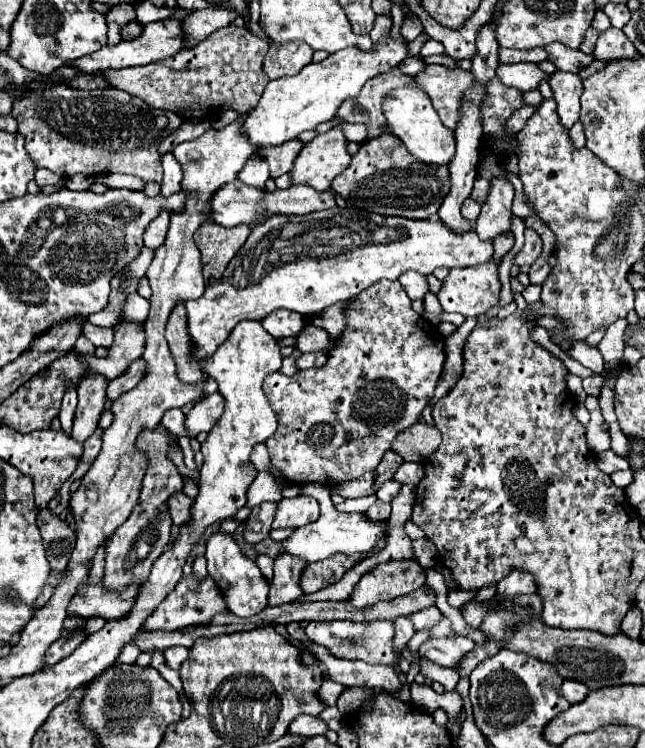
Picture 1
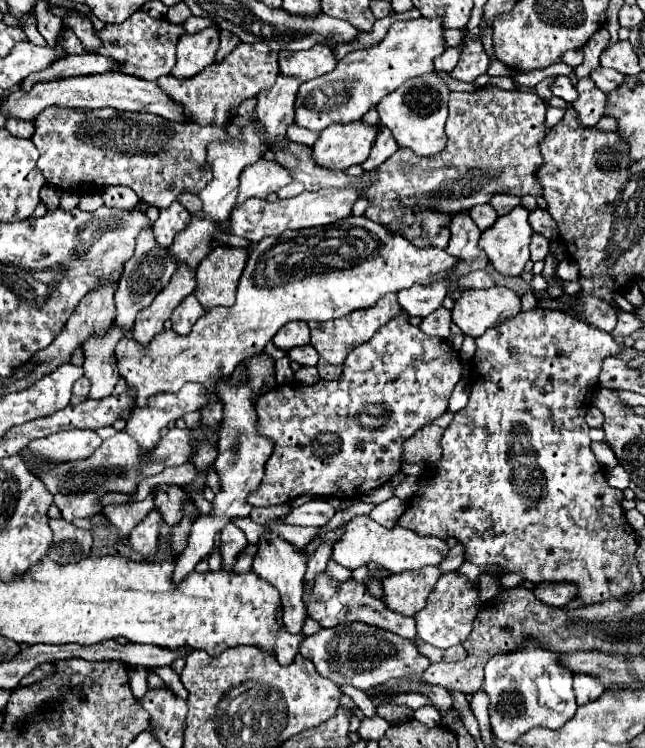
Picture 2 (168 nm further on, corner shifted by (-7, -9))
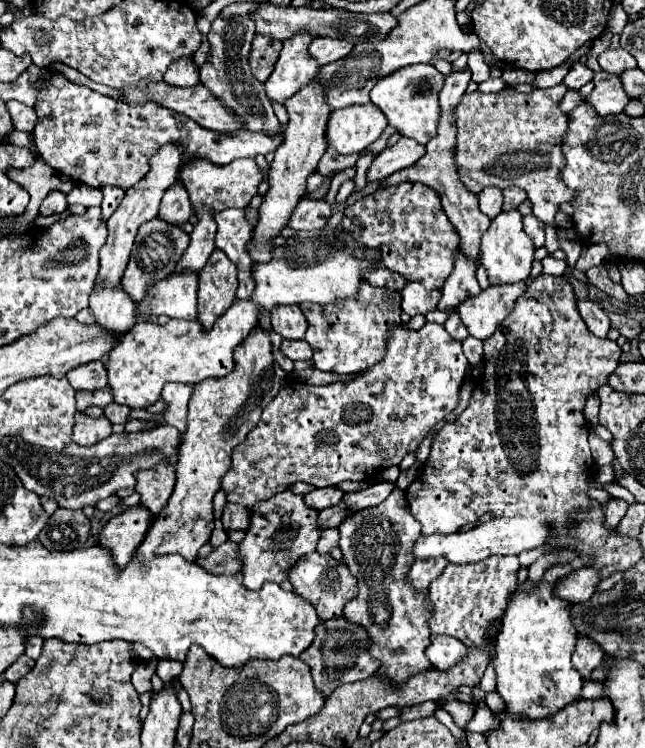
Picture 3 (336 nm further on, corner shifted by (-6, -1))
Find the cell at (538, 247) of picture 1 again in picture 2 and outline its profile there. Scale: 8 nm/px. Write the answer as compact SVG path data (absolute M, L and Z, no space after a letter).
M532 234L532 242L530 242L530 256L532 256L532 262L538 262L538 260L544 260L548 256L548 246L550 246L550 240L544 238L542 234Z

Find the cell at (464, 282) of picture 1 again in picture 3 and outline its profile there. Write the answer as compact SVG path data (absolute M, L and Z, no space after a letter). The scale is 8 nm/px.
M525 282L489 286L481 290L475 298L467 298L467 302L459 304L457 312L469 334L479 340L489 338L497 330L497 326L511 314L523 290Z

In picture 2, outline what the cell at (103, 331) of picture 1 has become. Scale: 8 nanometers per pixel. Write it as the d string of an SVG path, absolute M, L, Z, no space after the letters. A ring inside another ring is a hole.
M350 216L344 218L332 226L320 226L320 228L308 228L308 230L296 230L292 236L286 232L282 236L272 236L260 240L252 254L248 256L248 264L242 272L240 284L238 284L238 296L236 304L230 308L212 308L208 310L194 326L188 336L180 336L174 330L164 330L152 338L150 344L142 346L136 342L130 334L124 336L116 346L116 360L118 370L122 378L126 380L128 390L136 392L134 406L144 406L152 394L158 392L176 392L186 382L198 382L206 386L206 390L212 390L220 378L226 378L234 372L234 368L264 350L264 346L274 338L276 330L280 330L290 320L334 320L342 318L354 310L370 308L374 306L384 294L388 292L400 292L402 288L412 286L414 282L422 282L432 274L452 270L456 266L456 258L452 258L446 250L440 248L428 248L420 250L412 246L406 238L392 236L388 230L382 230L380 224L368 222L362 216ZM316 260L334 260L334 270L318 270L314 264Z

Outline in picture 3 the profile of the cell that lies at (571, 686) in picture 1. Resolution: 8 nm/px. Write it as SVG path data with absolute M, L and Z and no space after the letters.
M577 640L575 652L573 652L573 666L583 676L583 680L587 680L603 660L605 660L605 652L597 644L589 640Z

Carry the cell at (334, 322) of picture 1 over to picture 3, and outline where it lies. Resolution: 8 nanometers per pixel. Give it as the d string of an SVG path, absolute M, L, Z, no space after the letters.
M367 282L361 284L355 298L345 298L327 306L303 302L301 312L305 314L309 328L305 340L313 348L313 366L333 374L357 374L379 362L385 352L387 324L401 324L401 294L389 288L375 288Z

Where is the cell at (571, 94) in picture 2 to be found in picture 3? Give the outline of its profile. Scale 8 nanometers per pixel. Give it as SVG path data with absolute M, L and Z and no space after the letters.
M577 62L563 78L563 84L569 86L571 90L579 90L583 84L591 82L591 78L593 78L593 70L589 70L583 62Z

